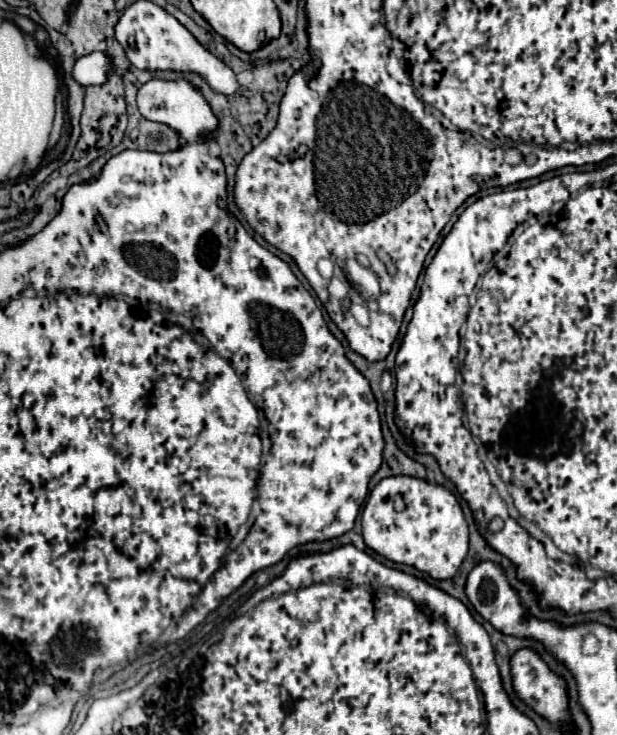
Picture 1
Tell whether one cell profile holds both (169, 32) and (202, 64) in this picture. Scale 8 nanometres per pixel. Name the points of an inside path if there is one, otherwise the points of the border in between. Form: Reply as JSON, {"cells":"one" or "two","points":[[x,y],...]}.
{"cells":"one","points":[[186,48]]}

